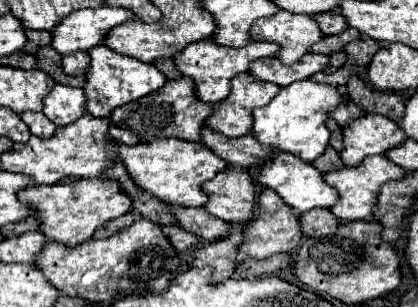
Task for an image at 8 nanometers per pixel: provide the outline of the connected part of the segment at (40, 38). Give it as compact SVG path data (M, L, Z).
M25 30L27 34L27 46L23 48L27 54L35 54L41 46L51 44L51 32L45 30Z

